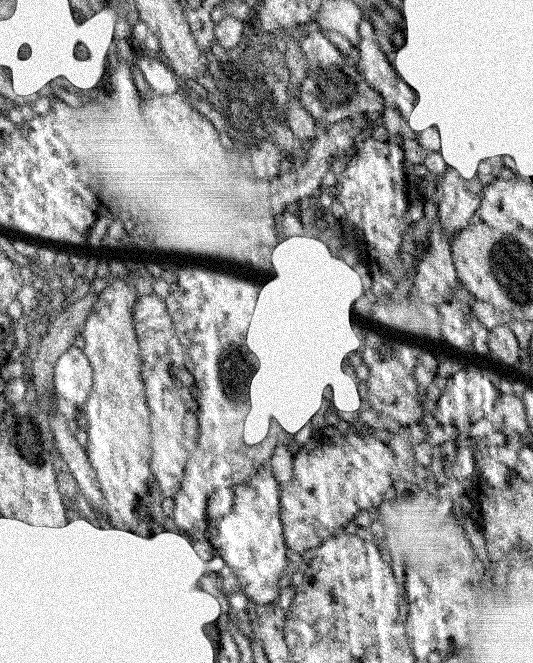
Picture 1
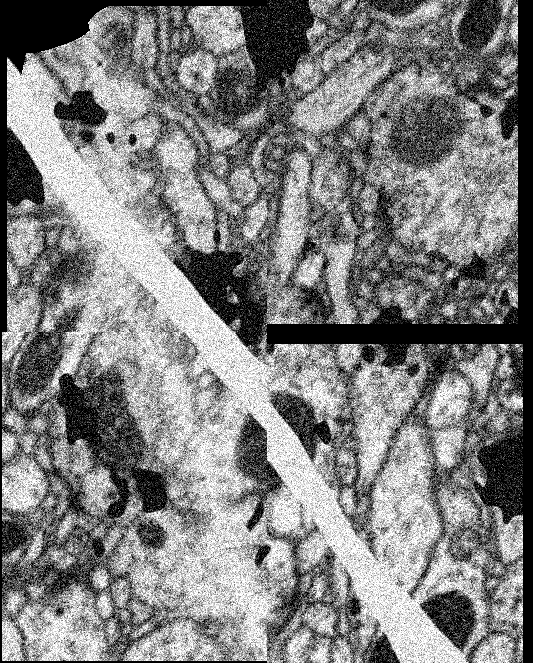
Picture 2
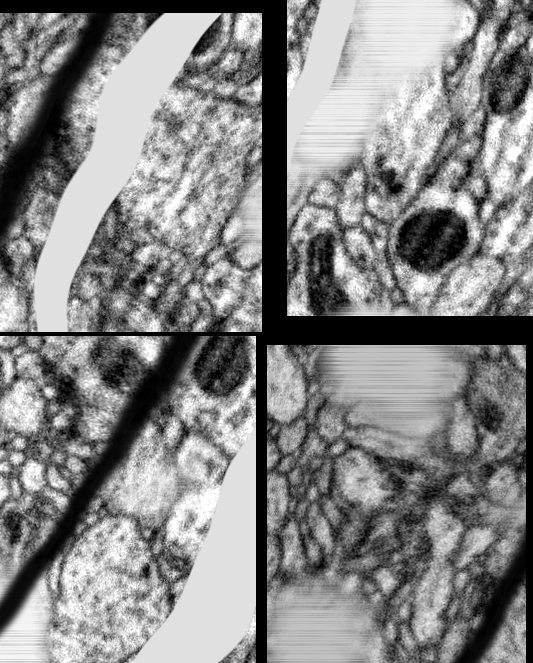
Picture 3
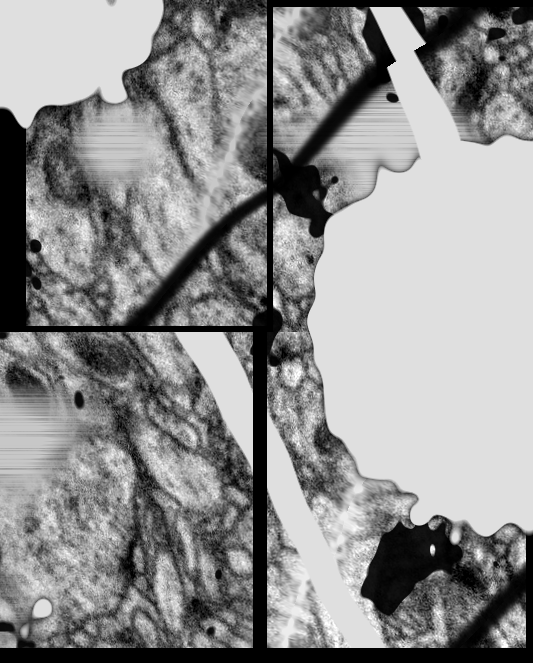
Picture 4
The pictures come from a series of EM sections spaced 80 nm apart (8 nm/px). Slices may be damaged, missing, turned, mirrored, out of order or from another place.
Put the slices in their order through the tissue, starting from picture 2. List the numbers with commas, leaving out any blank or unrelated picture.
2, 4, 3, 1

